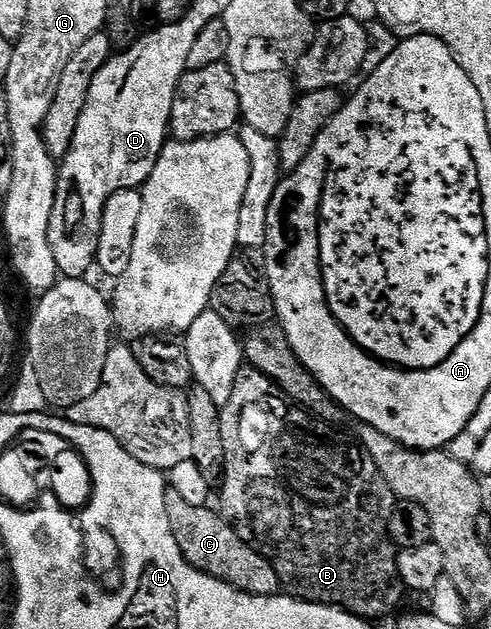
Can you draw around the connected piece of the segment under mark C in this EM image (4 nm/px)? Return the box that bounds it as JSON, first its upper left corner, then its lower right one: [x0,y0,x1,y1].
[164,486,279,595]

